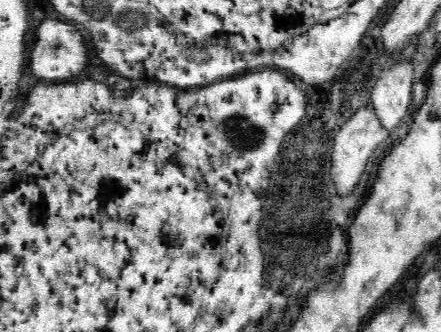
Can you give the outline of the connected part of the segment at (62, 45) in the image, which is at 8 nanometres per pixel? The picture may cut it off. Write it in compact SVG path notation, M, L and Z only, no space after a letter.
M44 20L36 28L36 44L30 50L30 70L32 74L48 80L64 80L64 78L74 78L82 72L88 70L90 64L90 54L88 54L88 44L84 34L66 22L58 20Z

